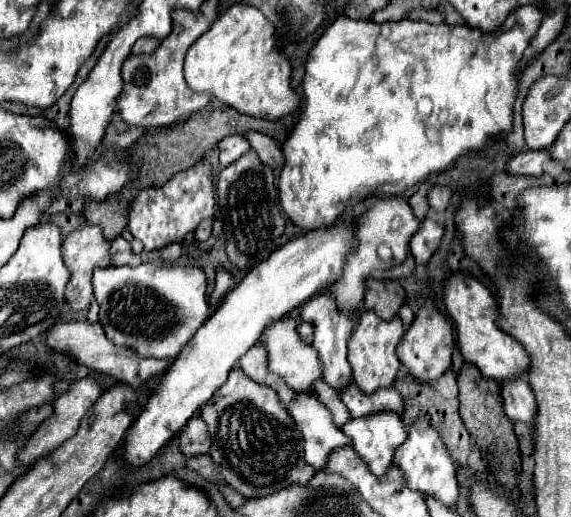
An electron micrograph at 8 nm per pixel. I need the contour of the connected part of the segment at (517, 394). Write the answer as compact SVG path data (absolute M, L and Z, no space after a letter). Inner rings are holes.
M522 378L518 382L502 382L502 400L504 410L508 408L508 418L518 422L532 422L536 398L530 390L530 384Z

